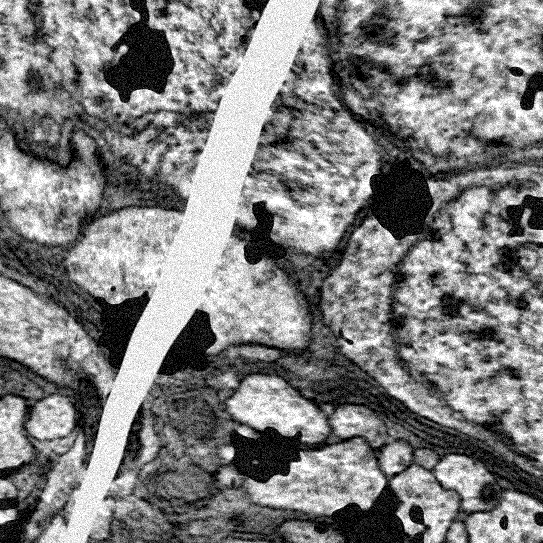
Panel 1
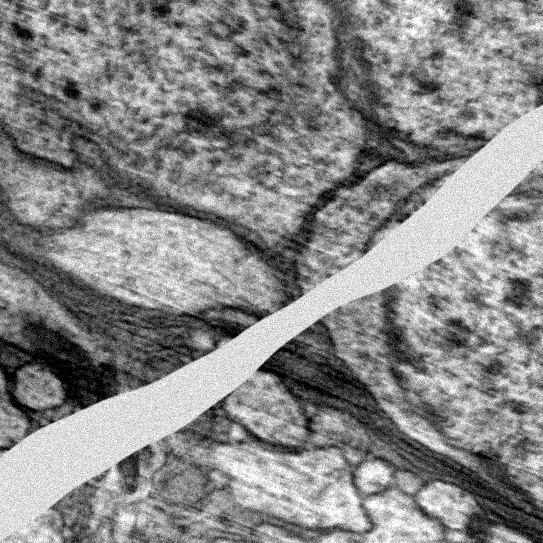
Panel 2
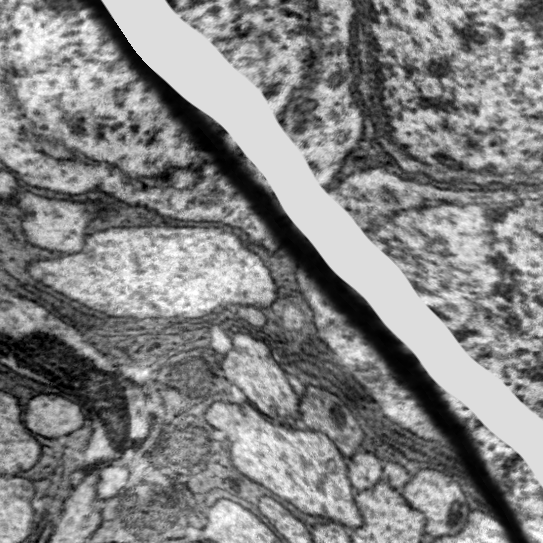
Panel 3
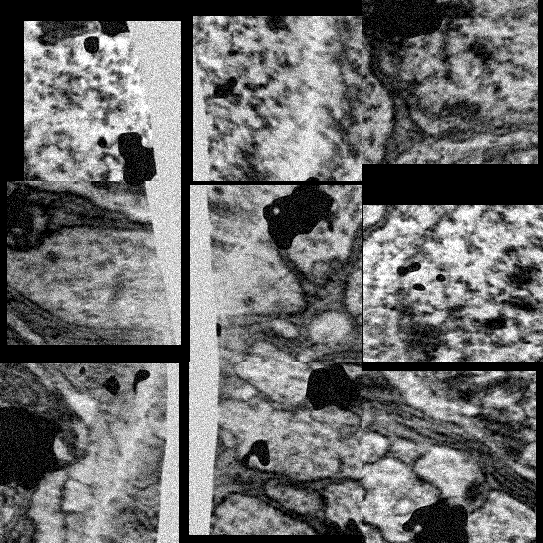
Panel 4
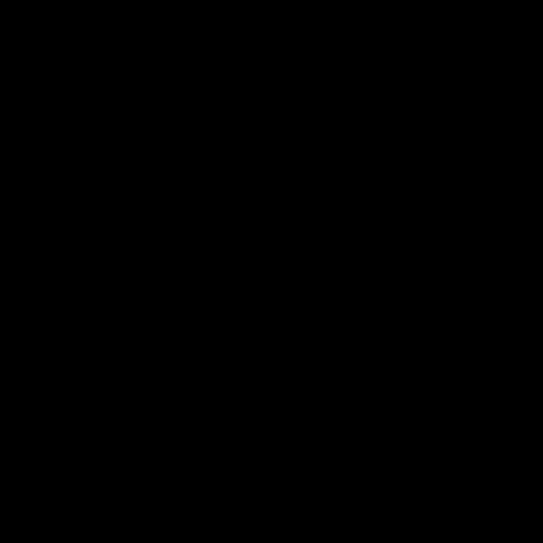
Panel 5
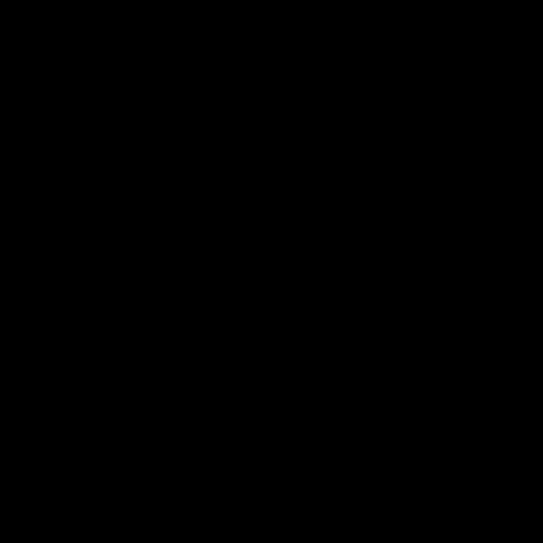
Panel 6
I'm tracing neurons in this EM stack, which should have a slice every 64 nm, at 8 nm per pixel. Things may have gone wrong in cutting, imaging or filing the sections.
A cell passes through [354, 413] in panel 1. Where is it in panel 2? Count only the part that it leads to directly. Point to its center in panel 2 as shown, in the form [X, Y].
[333, 428]

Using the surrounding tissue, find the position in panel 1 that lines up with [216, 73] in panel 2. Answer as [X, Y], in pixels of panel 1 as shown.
[205, 75]

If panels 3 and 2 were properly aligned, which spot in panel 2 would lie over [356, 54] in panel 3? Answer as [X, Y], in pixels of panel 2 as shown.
[345, 59]

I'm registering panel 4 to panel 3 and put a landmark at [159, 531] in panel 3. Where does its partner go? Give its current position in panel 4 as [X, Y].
[114, 540]

